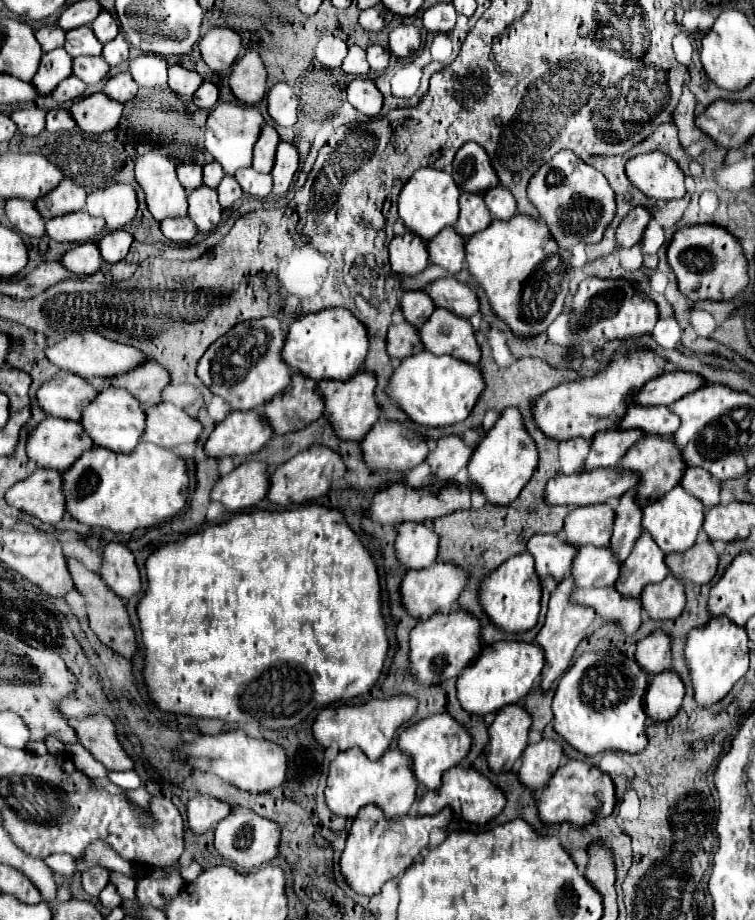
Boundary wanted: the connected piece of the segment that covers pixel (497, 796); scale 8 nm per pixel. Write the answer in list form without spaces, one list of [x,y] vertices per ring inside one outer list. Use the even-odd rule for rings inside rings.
[[[461,765],[449,769],[443,775],[443,785],[441,789],[435,791],[425,791],[421,795],[419,807],[417,807],[417,815],[435,815],[441,809],[451,807],[453,815],[463,819],[465,823],[475,823],[475,825],[485,825],[491,819],[495,819],[503,807],[505,807],[505,795],[501,795],[501,791],[487,779],[483,777],[479,771],[475,769],[465,769]]]

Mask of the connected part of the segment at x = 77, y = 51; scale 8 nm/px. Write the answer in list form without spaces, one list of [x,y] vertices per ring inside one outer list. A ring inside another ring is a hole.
[[[77,27],[67,31],[65,35],[65,45],[63,49],[71,55],[71,57],[79,57],[79,55],[99,55],[103,49],[103,43],[99,43],[91,31],[91,27]]]

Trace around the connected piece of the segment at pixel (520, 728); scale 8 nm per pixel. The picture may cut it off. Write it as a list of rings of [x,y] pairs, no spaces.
[[[505,705],[495,713],[489,725],[489,747],[487,765],[493,773],[511,771],[513,763],[523,755],[527,747],[527,735],[531,717],[521,705]]]

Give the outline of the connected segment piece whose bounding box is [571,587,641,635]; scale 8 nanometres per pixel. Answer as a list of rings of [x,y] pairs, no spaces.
[[[615,587],[605,589],[573,589],[571,601],[591,607],[603,621],[615,621],[625,635],[633,635],[641,625],[641,603],[623,597]]]

